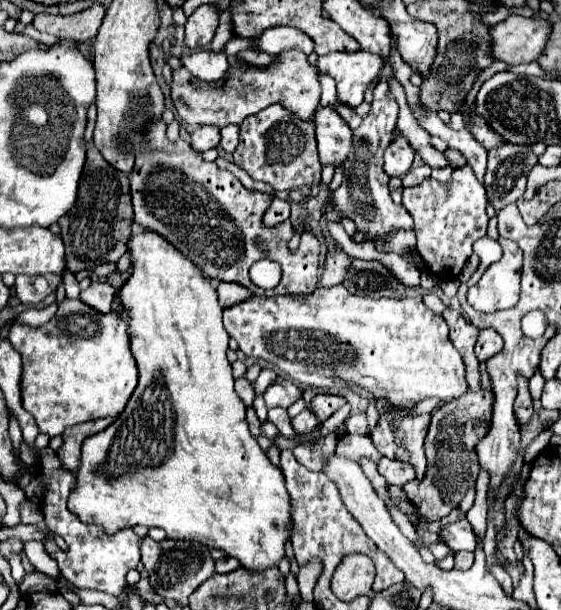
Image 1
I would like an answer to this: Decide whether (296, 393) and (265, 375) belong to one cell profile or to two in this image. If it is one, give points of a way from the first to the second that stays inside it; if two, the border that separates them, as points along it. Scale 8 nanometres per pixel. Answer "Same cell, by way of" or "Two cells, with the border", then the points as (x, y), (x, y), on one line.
Two cells, with the border (262, 396), (264, 395), (264, 392), (267, 391), (267, 389), (272, 384), (275, 384), (275, 381), (278, 377)

